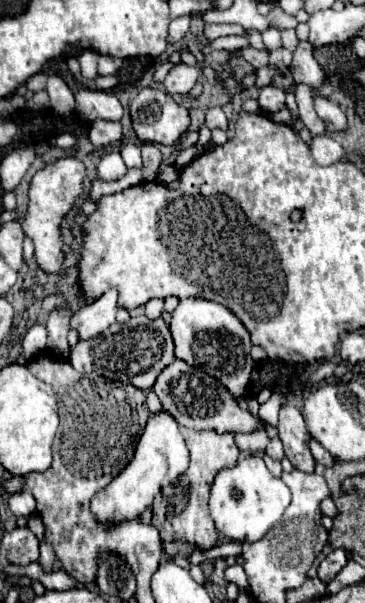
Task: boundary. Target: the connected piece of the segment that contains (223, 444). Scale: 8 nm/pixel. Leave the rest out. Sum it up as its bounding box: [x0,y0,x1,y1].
[152,428,238,550]

